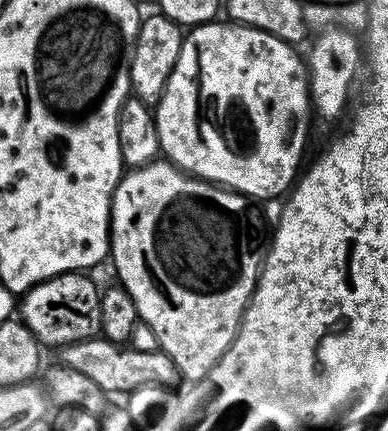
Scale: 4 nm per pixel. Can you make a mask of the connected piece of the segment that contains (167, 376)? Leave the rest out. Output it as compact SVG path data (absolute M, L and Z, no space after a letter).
M91 338L89 340L78 340L75 344L65 345L61 349L61 367L71 368L80 374L85 374L87 378L92 378L100 390L107 394L114 392L124 392L131 394L145 384L165 384L173 385L174 379L179 379L178 367L168 358L165 352L145 352L127 346L125 343L113 344L110 340L103 338Z

